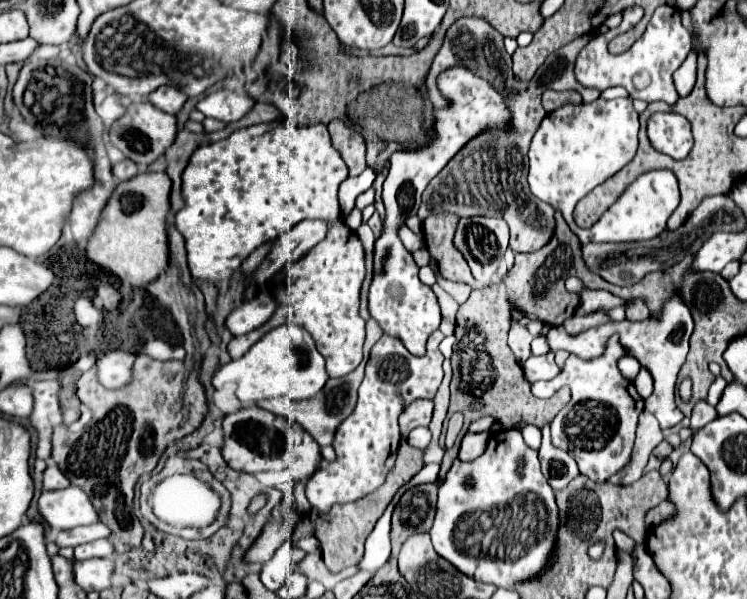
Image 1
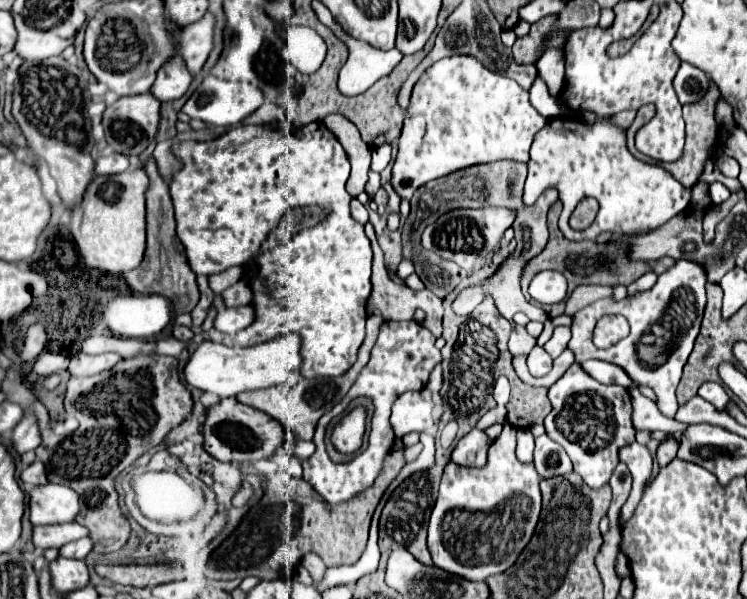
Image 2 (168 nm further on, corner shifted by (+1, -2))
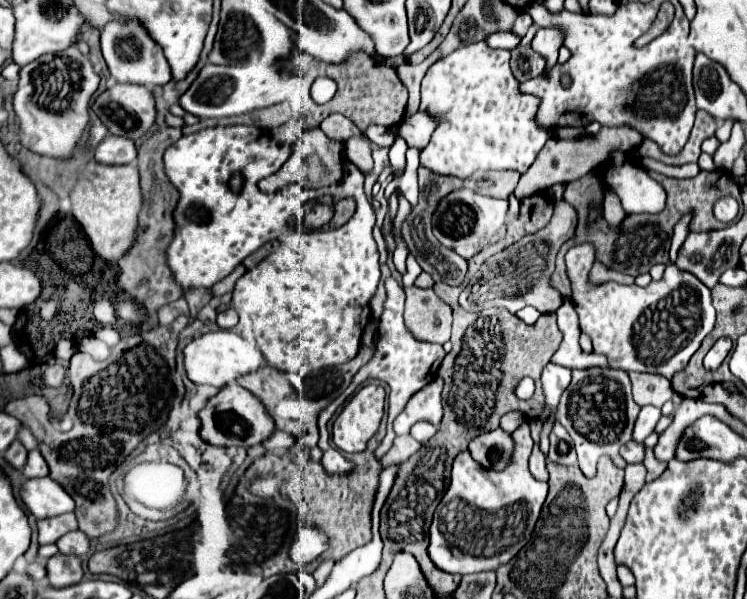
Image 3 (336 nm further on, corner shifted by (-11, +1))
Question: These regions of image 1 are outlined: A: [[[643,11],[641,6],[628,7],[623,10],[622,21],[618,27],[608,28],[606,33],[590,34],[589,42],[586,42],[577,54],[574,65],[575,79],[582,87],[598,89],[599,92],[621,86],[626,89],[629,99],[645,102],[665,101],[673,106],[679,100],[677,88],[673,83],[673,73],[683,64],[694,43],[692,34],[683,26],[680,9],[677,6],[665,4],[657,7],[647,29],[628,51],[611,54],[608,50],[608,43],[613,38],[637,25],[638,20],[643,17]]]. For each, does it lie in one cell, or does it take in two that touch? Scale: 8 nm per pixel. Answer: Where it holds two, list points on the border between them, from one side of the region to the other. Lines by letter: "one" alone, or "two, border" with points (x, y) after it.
A: one

